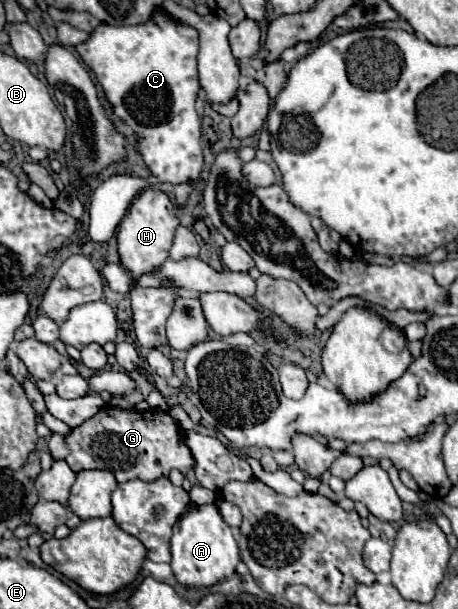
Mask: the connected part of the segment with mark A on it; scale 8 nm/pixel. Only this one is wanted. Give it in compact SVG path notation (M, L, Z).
M214 502L192 508L180 516L172 532L172 570L178 582L186 586L212 586L222 578L234 574L240 560L238 544L232 536L232 528L224 522Z

